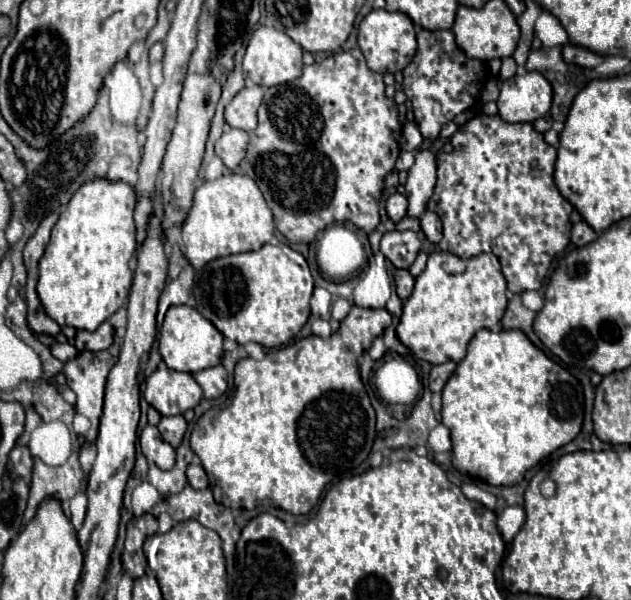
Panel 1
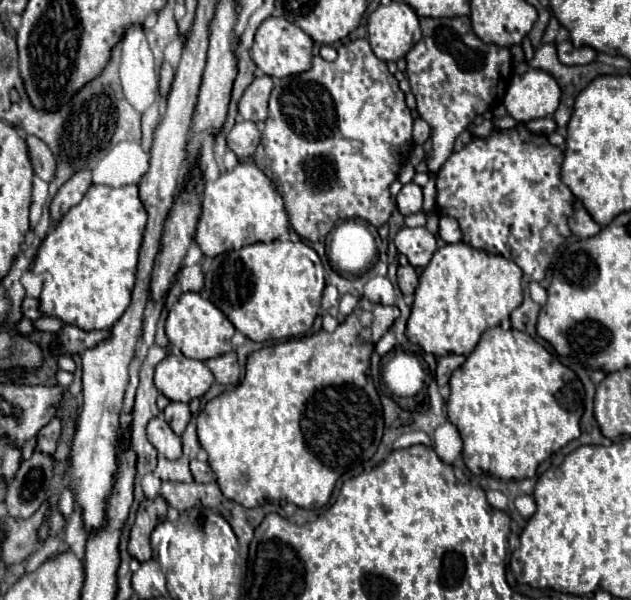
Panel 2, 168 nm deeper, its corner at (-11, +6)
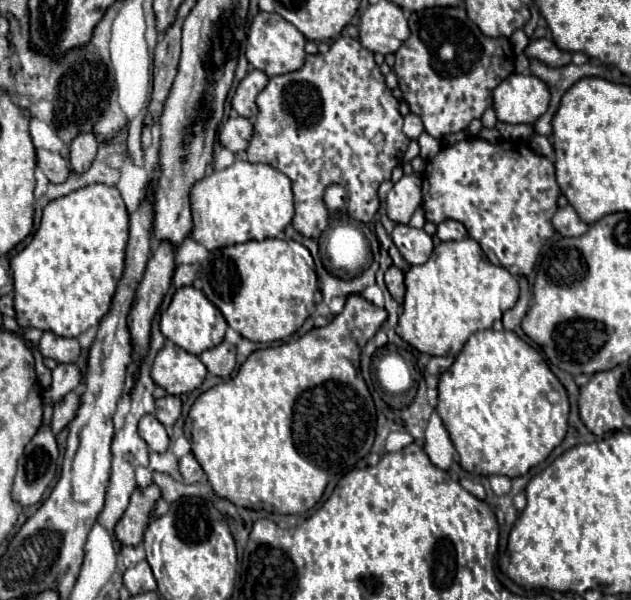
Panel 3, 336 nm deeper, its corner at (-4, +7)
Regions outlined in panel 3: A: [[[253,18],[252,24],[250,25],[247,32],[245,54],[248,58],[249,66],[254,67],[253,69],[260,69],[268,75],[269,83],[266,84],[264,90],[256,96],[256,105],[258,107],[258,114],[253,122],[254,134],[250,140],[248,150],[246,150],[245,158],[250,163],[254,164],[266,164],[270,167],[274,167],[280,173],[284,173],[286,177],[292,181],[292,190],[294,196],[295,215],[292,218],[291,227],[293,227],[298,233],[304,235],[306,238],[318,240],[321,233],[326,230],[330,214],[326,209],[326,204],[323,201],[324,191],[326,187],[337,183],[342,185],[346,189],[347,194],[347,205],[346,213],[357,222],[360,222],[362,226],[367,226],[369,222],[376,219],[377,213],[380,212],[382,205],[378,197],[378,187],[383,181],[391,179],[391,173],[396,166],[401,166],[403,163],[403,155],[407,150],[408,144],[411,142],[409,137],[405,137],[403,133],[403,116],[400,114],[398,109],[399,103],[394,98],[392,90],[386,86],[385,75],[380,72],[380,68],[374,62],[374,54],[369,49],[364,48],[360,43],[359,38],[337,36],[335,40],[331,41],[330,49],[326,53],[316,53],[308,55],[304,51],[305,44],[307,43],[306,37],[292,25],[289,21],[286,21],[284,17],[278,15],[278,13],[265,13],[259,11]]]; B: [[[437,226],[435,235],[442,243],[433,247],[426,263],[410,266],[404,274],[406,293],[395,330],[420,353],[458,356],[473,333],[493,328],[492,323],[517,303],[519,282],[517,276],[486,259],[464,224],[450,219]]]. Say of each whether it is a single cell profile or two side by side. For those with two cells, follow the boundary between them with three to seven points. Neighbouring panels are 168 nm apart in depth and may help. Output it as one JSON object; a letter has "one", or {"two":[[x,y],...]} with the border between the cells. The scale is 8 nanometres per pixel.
{"A":{"two":[[307,54],[299,68],[290,72],[275,74],[269,78]]},"B":{"two":[[469,236],[444,240],[442,242]]}}

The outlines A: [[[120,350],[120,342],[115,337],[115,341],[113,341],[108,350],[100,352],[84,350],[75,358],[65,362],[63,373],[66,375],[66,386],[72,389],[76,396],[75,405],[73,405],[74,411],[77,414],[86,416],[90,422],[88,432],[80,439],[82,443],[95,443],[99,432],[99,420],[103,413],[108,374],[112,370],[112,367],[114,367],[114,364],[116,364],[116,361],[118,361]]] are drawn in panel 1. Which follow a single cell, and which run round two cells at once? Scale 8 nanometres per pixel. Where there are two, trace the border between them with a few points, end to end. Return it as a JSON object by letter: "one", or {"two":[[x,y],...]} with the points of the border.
{"A":"one"}

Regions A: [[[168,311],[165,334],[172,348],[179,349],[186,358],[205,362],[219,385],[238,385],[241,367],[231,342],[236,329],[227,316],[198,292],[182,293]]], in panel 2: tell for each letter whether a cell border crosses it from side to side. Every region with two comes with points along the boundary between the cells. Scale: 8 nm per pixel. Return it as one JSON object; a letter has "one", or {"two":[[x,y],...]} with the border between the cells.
{"A":{"two":[[233,351],[231,350],[216,357],[210,357],[204,361]]}}

